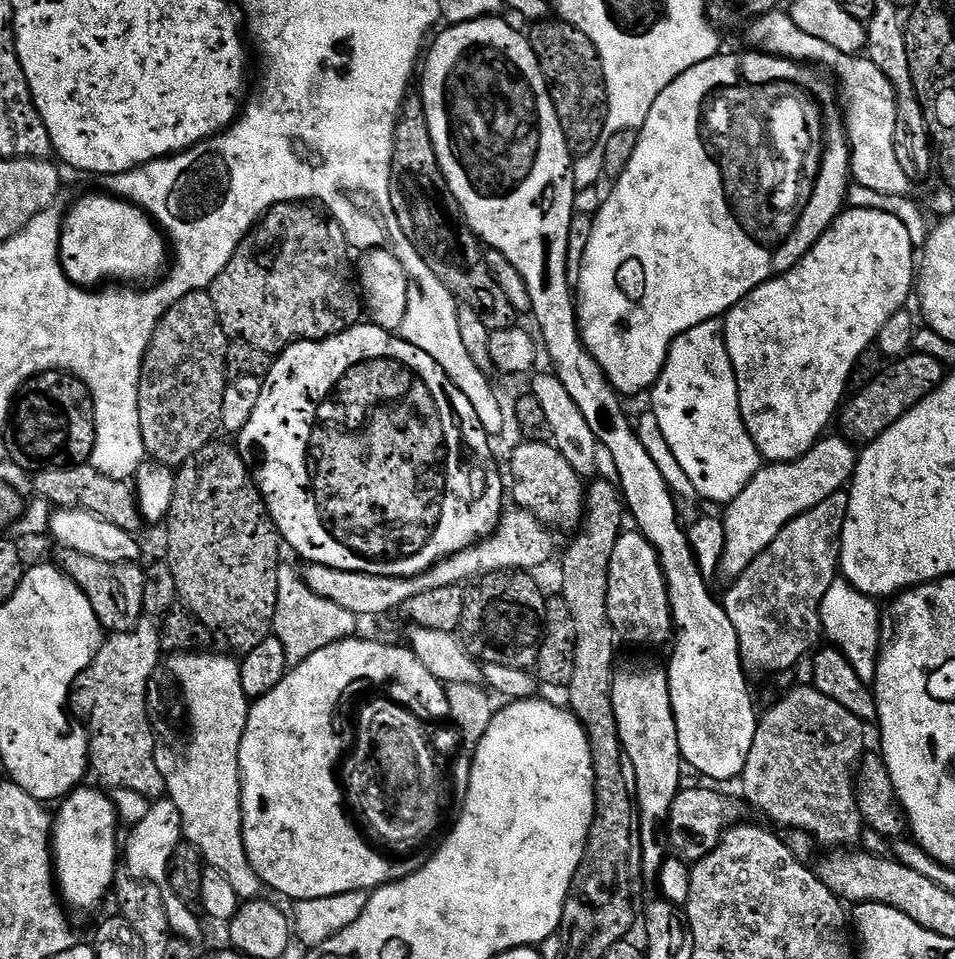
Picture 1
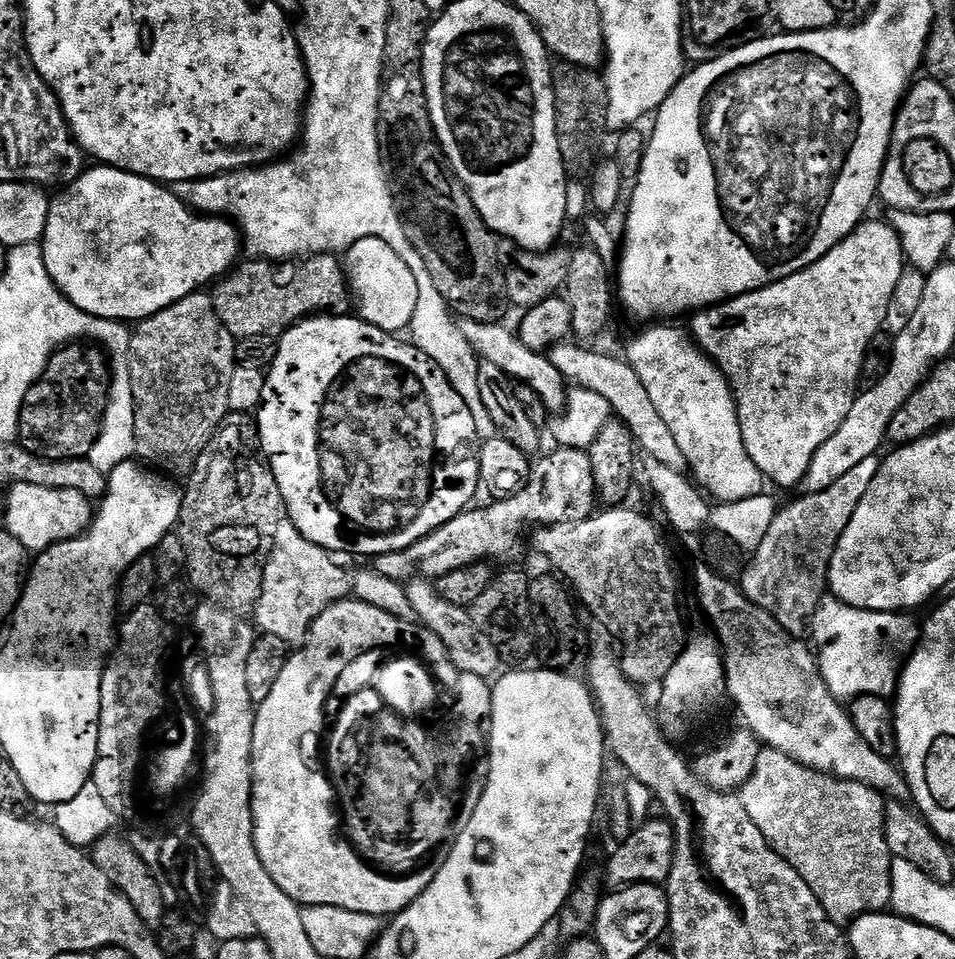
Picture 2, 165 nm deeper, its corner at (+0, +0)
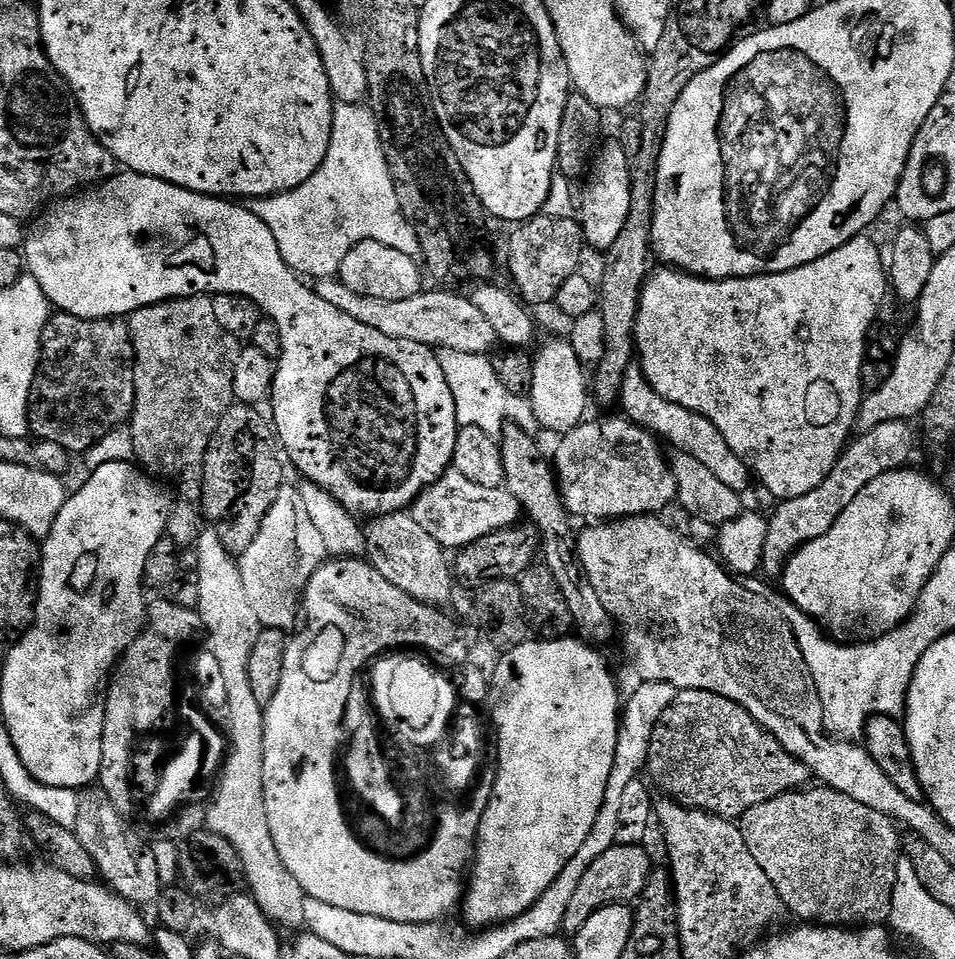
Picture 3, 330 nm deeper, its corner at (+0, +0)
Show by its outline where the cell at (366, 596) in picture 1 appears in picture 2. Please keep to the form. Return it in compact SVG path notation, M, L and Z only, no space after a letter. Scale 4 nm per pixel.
M561 447L555 451L549 456L541 455L541 460L532 464L528 483L515 496L497 499L497 504L489 508L473 507L461 512L437 532L431 532L419 540L407 552L391 552L375 557L374 571L399 582L411 581L415 568L420 568L424 575L421 577L424 578L449 576L454 570L468 568L471 564L510 559L520 548L520 531L527 524L559 526L588 520L597 511L598 497L594 486L594 470L590 470L587 451L583 448Z

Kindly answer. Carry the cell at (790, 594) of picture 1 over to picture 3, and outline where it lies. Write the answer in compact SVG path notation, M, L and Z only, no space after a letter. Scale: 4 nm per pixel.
M895 420L882 422L882 426L874 426L874 430L859 433L840 455L834 470L826 474L826 482L822 482L822 486L814 486L810 494L779 501L767 517L763 574L779 577L788 557L794 555L802 545L826 534L830 526L838 522L842 510L846 510L846 506L850 506L850 502L854 502L854 498L858 498L858 494L862 494L862 490L866 490L874 478L905 467L912 456L912 426L903 420Z

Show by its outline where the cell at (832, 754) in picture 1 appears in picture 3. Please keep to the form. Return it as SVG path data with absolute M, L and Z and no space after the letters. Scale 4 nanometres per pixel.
M823 786L805 787L803 790L787 792L778 798L774 798L770 802L762 802L762 806L754 806L750 810L746 810L744 816L739 817L738 823L742 830L742 838L746 838L746 846L750 850L750 854L754 854L754 862L758 862L758 866L762 866L762 870L766 874L766 878L770 878L770 882L774 886L774 890L778 890L778 894L782 898L785 909L789 913L793 912L797 916L797 921L811 922L816 926L880 926L888 920L888 915L892 909L892 899L894 898L894 882L896 881L896 867L902 859L902 836L898 831L897 825L889 818L878 814L878 810L870 810L870 806L866 806L862 802L854 802L854 798L850 798L846 794L842 794L833 788L825 788Z

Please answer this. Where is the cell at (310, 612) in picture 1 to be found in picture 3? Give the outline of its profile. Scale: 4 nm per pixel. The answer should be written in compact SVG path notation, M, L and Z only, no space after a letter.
M299 487L280 488L278 498L274 498L260 522L256 537L238 560L246 602L250 602L250 610L254 610L254 618L258 618L261 626L281 630L297 627L304 587L308 585L312 573L329 556L326 542L322 542L322 533L306 514Z

